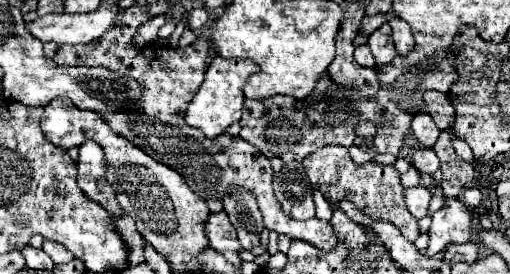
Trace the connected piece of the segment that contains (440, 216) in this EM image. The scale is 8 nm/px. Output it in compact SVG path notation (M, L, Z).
M448 198L446 204L432 216L428 230L428 246L420 250L424 256L444 252L448 244L464 244L472 236L472 214L458 198Z

